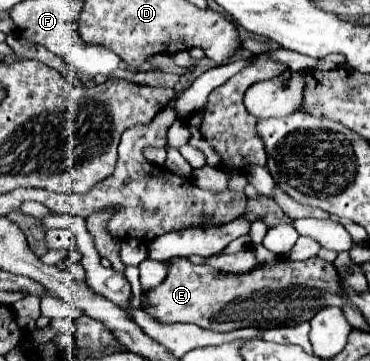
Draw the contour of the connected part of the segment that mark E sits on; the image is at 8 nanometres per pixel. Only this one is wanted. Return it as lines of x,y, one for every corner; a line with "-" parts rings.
317,256
303,260
303,262
289,262
281,258
281,262
275,266
265,264
247,274
221,274
221,272
213,272
207,266
197,266
189,262
187,258
175,258
169,264
167,278
157,288
145,292
143,298
149,302
145,310
159,322
165,322
165,324
191,322
201,328
213,330
213,332
231,332
231,330
245,328
245,326
251,326
251,328
273,328
275,326
277,328
277,326
291,326
291,324
307,322
321,308
329,304
343,304
347,298
339,296
339,290
341,290
341,284
339,284
335,266

